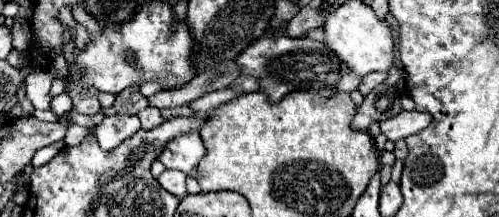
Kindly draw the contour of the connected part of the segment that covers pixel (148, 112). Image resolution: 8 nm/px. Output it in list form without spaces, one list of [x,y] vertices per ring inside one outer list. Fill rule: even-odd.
[[[146,107],[144,111],[138,113],[138,117],[142,121],[142,129],[154,129],[164,121],[160,115],[160,109],[156,109],[156,107]]]

